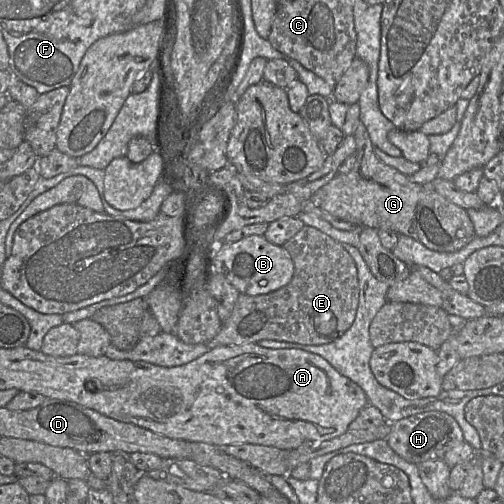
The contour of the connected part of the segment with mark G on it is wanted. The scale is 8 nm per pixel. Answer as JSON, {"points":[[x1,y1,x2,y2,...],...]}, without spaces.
{"points":[[359,124,353,135,356,140,356,163,348,173,336,174,312,195,311,201,317,207,336,218,349,221,357,226,371,227,377,230,389,229,398,234,407,235,428,249,438,252,458,251,476,237,474,225,466,209,440,195,431,183,412,182,407,175,386,165,378,158,364,124]]}

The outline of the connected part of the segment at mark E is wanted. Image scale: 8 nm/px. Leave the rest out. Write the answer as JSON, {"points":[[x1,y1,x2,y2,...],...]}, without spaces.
{"points":[[305,226,282,248,294,264,290,283,268,294,240,294,234,309,209,349,275,340,301,345,328,344,353,324,359,303,356,264,343,245,316,228]]}

